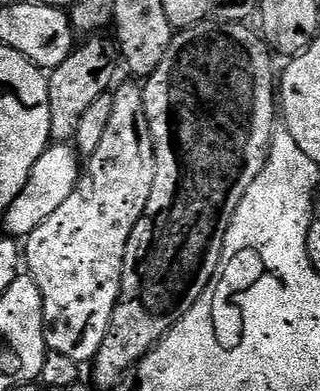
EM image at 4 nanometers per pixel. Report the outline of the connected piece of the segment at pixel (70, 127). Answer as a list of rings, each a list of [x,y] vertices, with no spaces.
[[[90,37],[79,42],[69,57],[49,72],[50,138],[54,143],[69,144],[74,140],[76,129],[80,126],[88,105],[92,105],[96,97],[107,94],[115,82],[114,66],[119,66],[120,52],[113,38],[98,38],[102,37]]]

